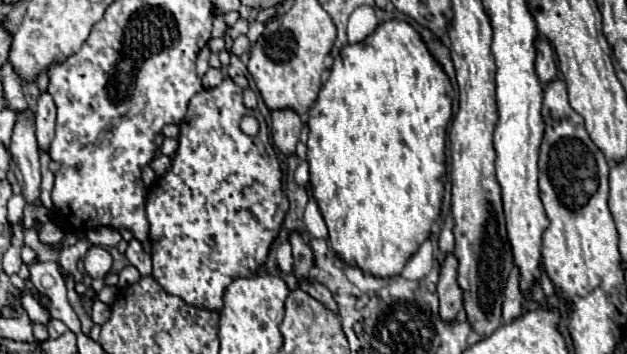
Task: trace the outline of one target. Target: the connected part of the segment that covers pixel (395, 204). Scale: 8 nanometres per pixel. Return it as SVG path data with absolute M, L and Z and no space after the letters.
M384 21L376 27L372 35L368 35L364 41L356 45L346 45L340 49L340 55L334 59L334 65L330 69L328 81L322 85L316 103L308 111L308 163L310 163L310 187L314 193L314 199L324 215L328 235L332 241L332 247L338 255L342 255L346 265L354 265L364 269L366 273L372 273L376 277L394 277L400 275L406 261L414 255L418 245L430 235L430 227L434 219L440 213L442 195L444 195L444 181L446 181L446 155L444 155L444 141L446 141L446 127L452 119L452 85L448 75L444 73L442 65L434 59L434 55L428 51L426 43L422 41L420 33L406 21Z

